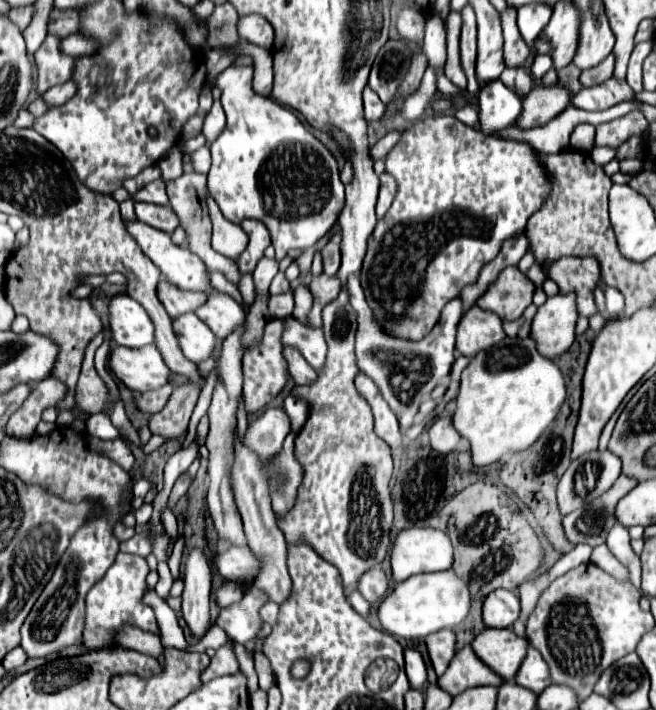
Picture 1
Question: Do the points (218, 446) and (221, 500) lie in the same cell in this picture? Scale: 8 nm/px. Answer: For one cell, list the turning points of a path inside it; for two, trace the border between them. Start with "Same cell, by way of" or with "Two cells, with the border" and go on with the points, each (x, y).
Same cell, by way of (224, 489)

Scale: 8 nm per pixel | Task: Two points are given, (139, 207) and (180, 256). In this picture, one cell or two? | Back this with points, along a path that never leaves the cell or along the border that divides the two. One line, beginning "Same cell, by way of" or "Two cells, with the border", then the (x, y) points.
Two cells, with the border (135, 219), (146, 223), (148, 226), (152, 226), (156, 230), (162, 230), (162, 232), (171, 234)

